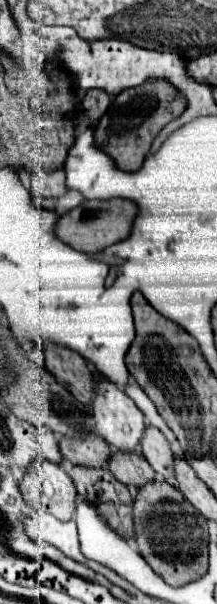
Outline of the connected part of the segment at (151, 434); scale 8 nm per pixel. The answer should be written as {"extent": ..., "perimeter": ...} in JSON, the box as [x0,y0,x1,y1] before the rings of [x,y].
{"extent":[141,427,173,477],"perimeter":[[[145,427],[141,439],[141,453],[161,477],[169,477],[173,473],[173,451],[169,447],[169,441],[157,427]]]}

